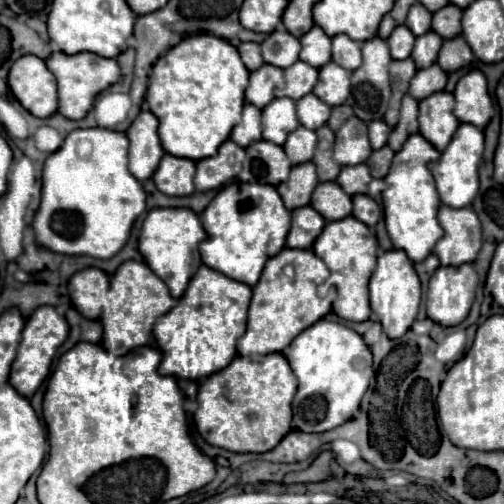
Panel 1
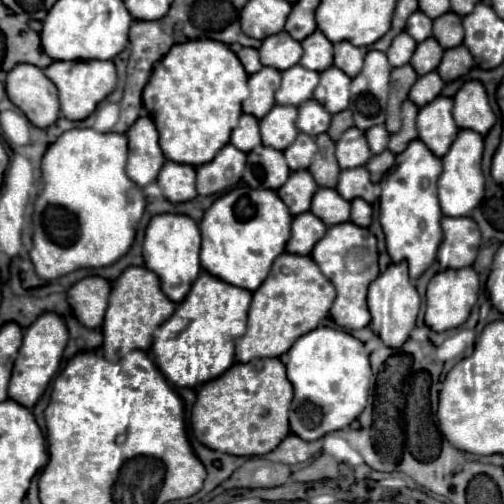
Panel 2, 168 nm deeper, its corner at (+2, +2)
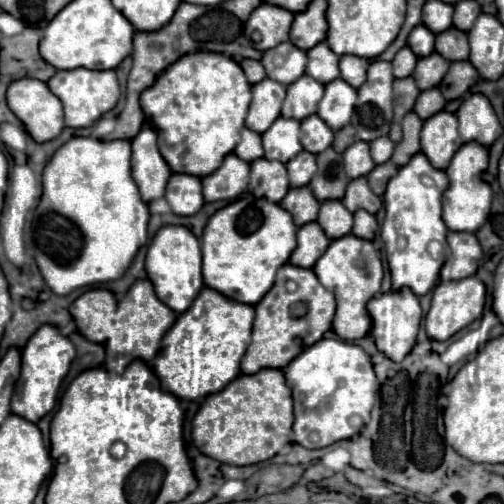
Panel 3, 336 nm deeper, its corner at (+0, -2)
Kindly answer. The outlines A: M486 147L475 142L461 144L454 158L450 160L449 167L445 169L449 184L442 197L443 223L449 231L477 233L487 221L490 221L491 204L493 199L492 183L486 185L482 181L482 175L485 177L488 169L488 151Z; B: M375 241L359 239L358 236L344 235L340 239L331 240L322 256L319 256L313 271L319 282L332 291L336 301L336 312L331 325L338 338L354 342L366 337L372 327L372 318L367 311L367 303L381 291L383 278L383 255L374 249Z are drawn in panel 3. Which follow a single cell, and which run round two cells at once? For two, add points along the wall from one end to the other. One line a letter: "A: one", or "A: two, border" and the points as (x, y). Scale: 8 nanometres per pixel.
A: one
B: one

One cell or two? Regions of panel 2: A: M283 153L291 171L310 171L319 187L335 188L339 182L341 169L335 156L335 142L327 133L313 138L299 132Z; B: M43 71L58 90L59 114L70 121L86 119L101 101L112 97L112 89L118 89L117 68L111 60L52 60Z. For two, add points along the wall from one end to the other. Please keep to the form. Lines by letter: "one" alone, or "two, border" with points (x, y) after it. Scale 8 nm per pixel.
A: two, border (315, 138), (316, 151), (307, 169)
B: one

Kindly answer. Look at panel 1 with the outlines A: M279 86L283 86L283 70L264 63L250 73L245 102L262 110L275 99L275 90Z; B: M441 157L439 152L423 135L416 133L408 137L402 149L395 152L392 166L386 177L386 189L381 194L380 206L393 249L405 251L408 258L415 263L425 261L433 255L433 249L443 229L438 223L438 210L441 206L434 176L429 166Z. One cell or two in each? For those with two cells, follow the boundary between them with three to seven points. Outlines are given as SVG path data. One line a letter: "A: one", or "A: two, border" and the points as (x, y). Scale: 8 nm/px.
A: one
B: one

